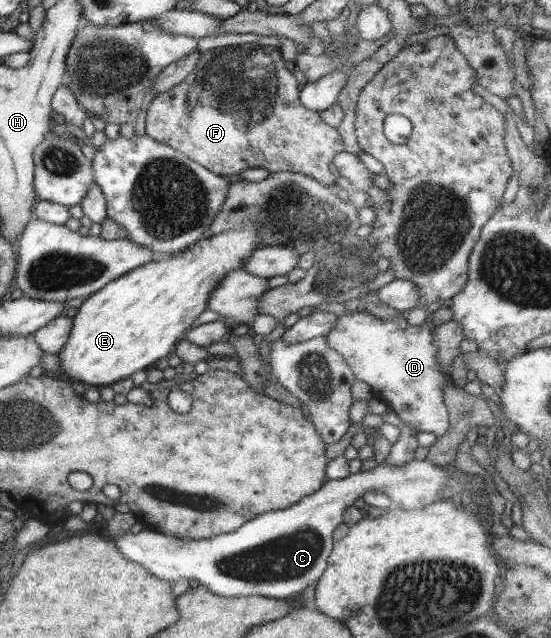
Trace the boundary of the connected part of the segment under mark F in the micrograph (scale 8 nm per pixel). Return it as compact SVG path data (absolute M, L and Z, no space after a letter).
M243 43L243 45L237 45L237 47L215 47L215 49L209 49L205 51L203 57L199 57L199 61L193 67L190 75L184 81L181 81L178 85L175 85L169 91L159 93L151 101L151 104L147 107L147 115L145 115L145 133L154 141L161 142L163 145L168 145L171 149L177 150L179 153L187 156L191 161L201 165L201 167L208 169L211 173L216 173L219 176L235 175L242 172L244 169L259 168L265 169L268 172L293 172L303 174L308 178L313 178L318 181L320 185L325 187L331 187L335 182L335 178L329 172L329 163L331 163L333 156L336 153L343 152L343 142L341 142L341 136L337 134L335 128L326 125L318 113L311 112L299 102L299 89L297 89L297 79L293 77L293 73L290 67L282 59L282 54L279 50L270 47L260 46L259 44Z

